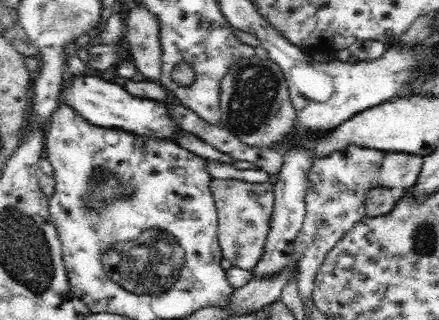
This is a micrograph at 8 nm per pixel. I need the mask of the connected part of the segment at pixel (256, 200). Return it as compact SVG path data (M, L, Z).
M212 178L209 185L218 214L218 242L223 258L229 259L232 266L249 270L255 269L263 257L267 233L275 201L274 185L271 182L249 183L236 179Z

